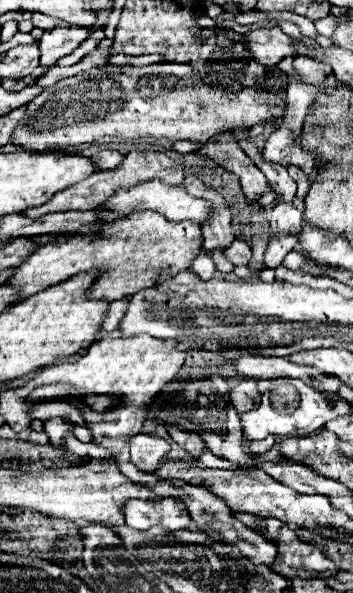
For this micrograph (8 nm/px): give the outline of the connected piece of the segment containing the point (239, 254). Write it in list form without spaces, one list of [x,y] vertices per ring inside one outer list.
[[[237,238],[237,240],[231,244],[231,248],[225,250],[225,256],[227,256],[229,262],[233,262],[235,266],[247,266],[247,264],[251,262],[251,246],[249,246],[245,240]]]

